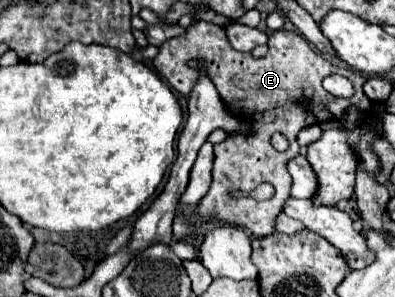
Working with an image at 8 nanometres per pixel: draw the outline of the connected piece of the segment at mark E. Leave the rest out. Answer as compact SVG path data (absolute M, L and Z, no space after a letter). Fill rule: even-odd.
M199 20L197 24L189 26L181 36L169 38L159 46L159 54L151 60L151 66L159 76L165 78L165 82L189 98L189 92L193 90L197 76L201 70L189 68L187 60L197 60L199 66L203 66L205 74L215 84L221 100L231 110L237 110L237 116L247 122L247 130L227 132L227 138L219 144L215 144L215 164L213 164L213 184L205 198L199 204L197 216L217 218L229 224L235 224L243 230L247 230L253 236L269 236L275 232L273 222L279 212L283 212L283 204L289 198L291 190L291 178L287 172L289 158L295 158L299 154L297 134L301 128L327 122L327 120L341 120L349 108L357 108L361 112L361 122L377 120L375 106L377 102L371 102L365 92L363 84L367 82L367 76L361 72L339 68L333 62L319 56L315 50L311 50L309 42L293 32L293 30L275 30L269 38L269 52L265 58L253 58L251 54L235 50L227 34L221 26L209 24ZM333 72L339 72L347 76L353 82L355 94L351 98L335 98L329 92L323 90L321 80ZM281 132L289 140L289 148L285 152L277 152L271 146L271 134ZM269 182L275 188L273 198L259 202L255 198L241 198L233 200L231 190L243 190L251 192L259 184Z

